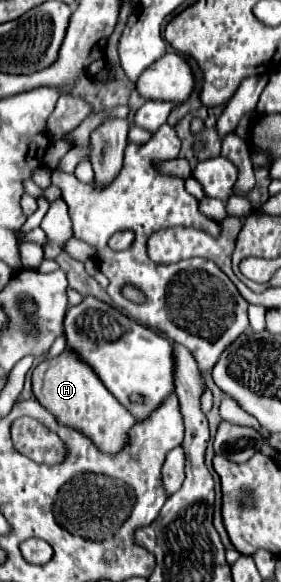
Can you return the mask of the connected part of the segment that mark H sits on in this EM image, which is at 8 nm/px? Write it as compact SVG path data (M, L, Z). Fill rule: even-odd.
M69 349L53 361L41 361L33 371L33 393L37 401L57 419L57 423L85 435L99 451L119 453L129 445L129 429L137 419L119 401L107 393L91 367L83 365Z

